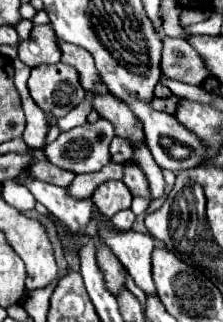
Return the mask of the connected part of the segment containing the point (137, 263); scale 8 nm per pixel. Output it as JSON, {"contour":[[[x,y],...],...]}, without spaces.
{"contour":[[[101,228],[103,240],[115,250],[117,258],[123,262],[127,272],[131,274],[133,282],[147,294],[157,296],[155,282],[151,278],[151,252],[155,248],[153,236],[139,234],[139,232],[117,232]]]}

